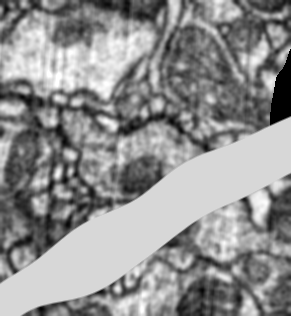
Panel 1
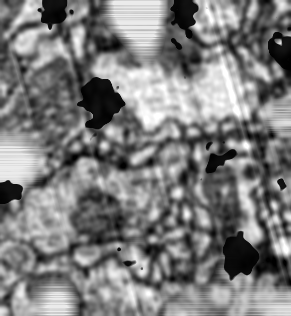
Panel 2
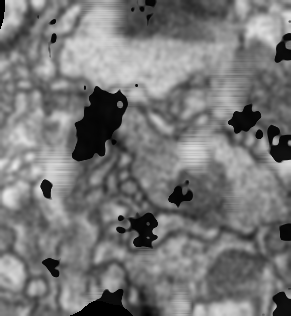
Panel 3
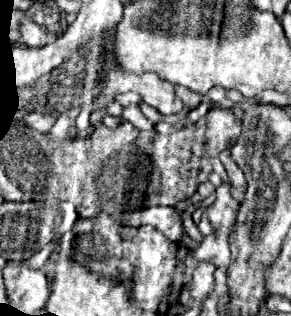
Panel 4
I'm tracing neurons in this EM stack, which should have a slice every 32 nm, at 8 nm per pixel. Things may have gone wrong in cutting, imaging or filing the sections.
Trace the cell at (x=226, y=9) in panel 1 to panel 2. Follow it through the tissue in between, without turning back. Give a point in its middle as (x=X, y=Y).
(x=23, y=42)

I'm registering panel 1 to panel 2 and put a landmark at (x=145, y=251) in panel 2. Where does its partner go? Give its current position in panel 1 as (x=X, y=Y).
(x=93, y=211)

